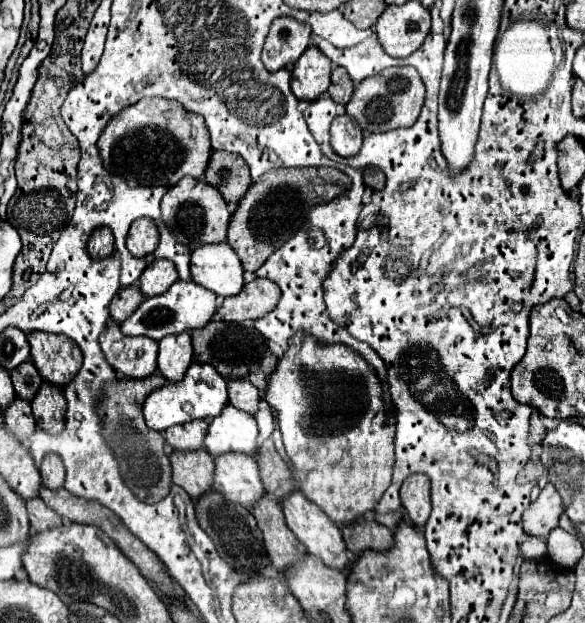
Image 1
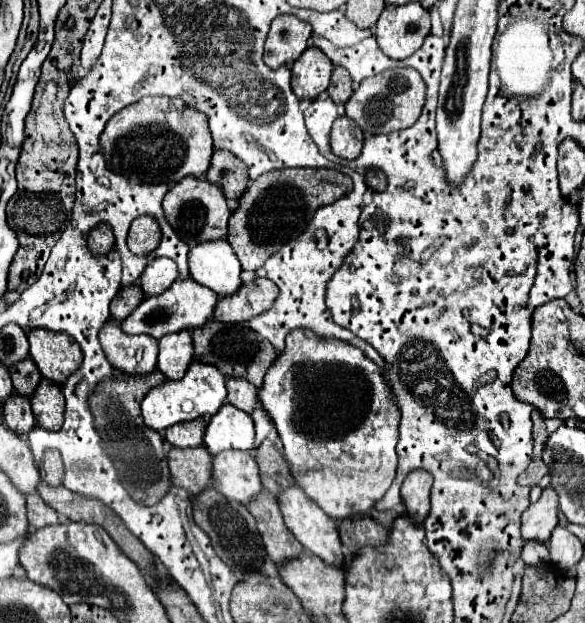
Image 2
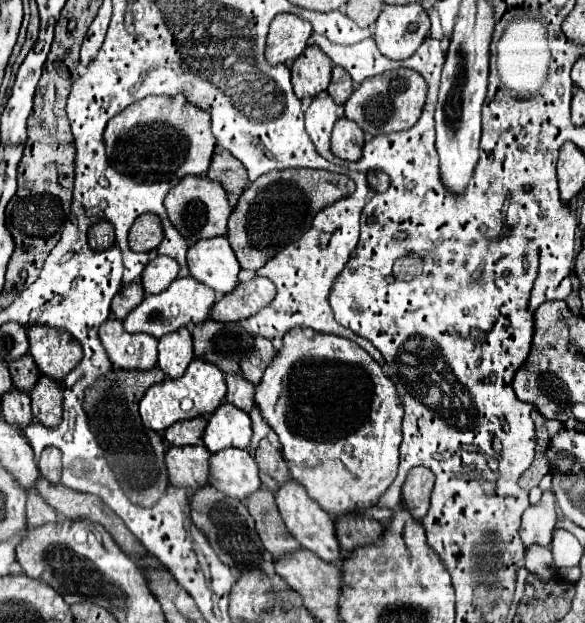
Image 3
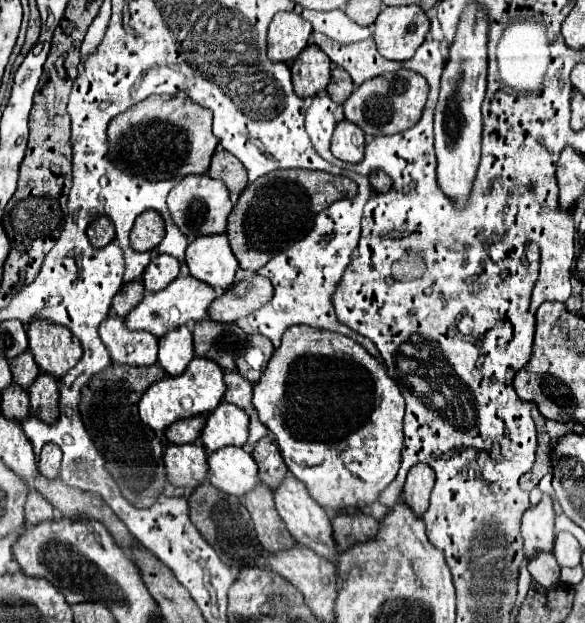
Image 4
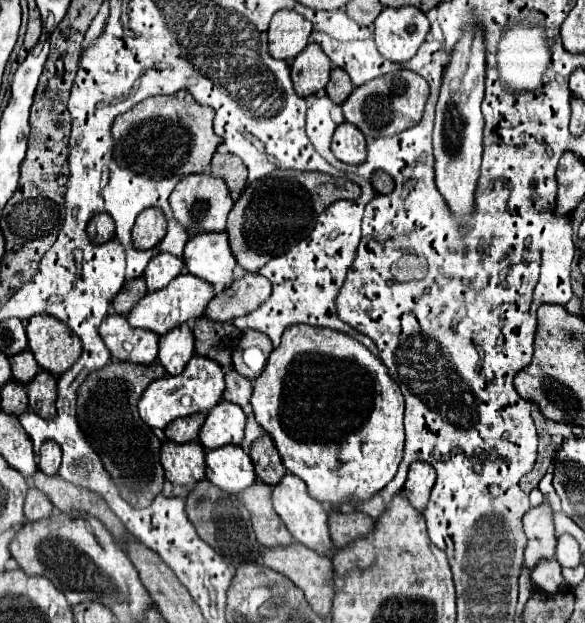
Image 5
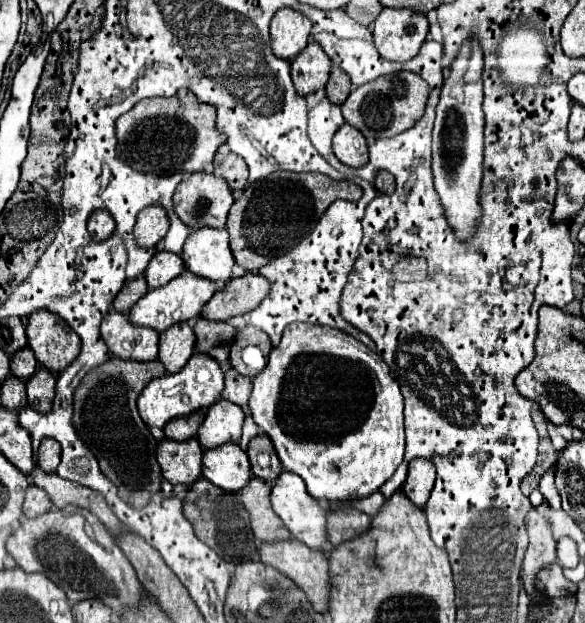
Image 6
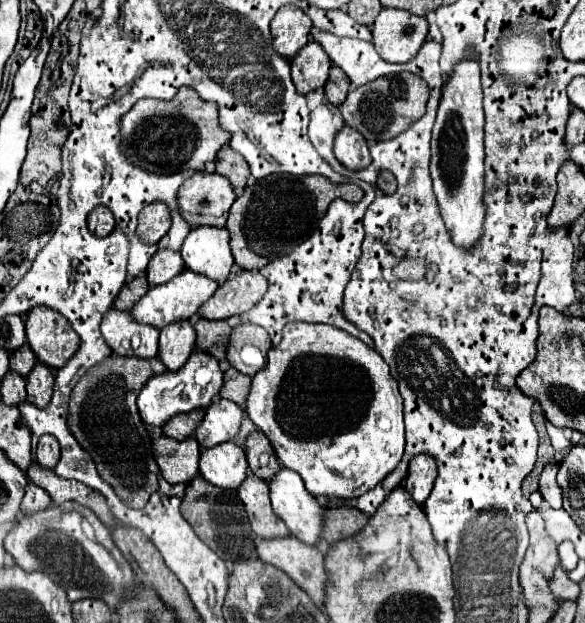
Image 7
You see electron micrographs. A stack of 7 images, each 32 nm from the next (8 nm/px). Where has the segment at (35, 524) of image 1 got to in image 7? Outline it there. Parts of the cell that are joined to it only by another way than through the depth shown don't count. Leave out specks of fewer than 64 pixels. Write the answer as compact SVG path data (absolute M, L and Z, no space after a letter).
M28 482L20 510L22 510L24 514L34 514L34 512L46 510L50 504L52 504L52 500L50 500L48 492L42 490L40 486L36 486L34 482Z

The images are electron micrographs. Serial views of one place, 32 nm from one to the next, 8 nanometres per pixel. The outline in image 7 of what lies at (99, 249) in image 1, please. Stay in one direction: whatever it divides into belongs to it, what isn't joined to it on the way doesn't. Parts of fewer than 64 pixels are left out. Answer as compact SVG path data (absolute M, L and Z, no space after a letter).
M96 206L90 214L88 214L88 228L94 236L104 238L112 232L112 228L116 226L114 222L114 214L106 208L106 206Z

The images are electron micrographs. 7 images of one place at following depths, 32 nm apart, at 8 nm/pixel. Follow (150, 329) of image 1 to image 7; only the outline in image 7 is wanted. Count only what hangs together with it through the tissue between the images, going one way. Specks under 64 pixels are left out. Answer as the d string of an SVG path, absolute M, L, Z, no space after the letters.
M184 270L178 276L174 276L172 280L168 280L162 286L154 286L150 288L140 302L132 308L132 316L136 318L136 322L140 324L150 324L154 328L162 328L166 324L172 324L176 320L188 320L192 314L198 312L198 308L216 292L218 282L212 278L204 278L202 274L196 274L192 270Z

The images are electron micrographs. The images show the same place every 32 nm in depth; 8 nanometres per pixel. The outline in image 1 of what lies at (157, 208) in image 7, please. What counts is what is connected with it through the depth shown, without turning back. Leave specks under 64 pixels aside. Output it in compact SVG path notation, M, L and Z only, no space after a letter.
M138 218L132 222L128 238L126 238L126 246L136 258L144 258L144 256L152 254L156 250L158 242L160 242L160 234L158 234L154 220Z

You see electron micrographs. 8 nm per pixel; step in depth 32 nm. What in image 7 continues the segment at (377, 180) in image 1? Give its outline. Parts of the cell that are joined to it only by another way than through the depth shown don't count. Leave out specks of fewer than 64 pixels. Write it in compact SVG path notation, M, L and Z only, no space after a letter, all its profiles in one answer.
M380 172L380 176L378 176L378 188L384 192L384 194L394 194L396 192L396 178L394 178L394 174L392 172Z

